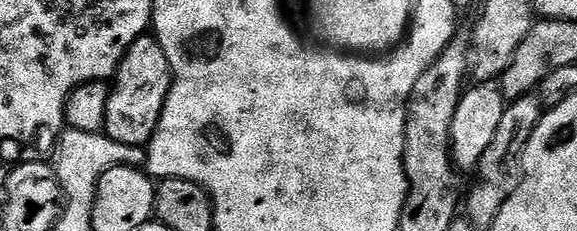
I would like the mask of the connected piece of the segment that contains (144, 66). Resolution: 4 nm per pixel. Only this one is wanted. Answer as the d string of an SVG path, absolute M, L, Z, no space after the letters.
M144 36L125 52L119 70L110 83L109 108L105 108L102 133L117 144L146 147L157 132L165 100L171 91L171 69L165 60L165 48L153 36Z

